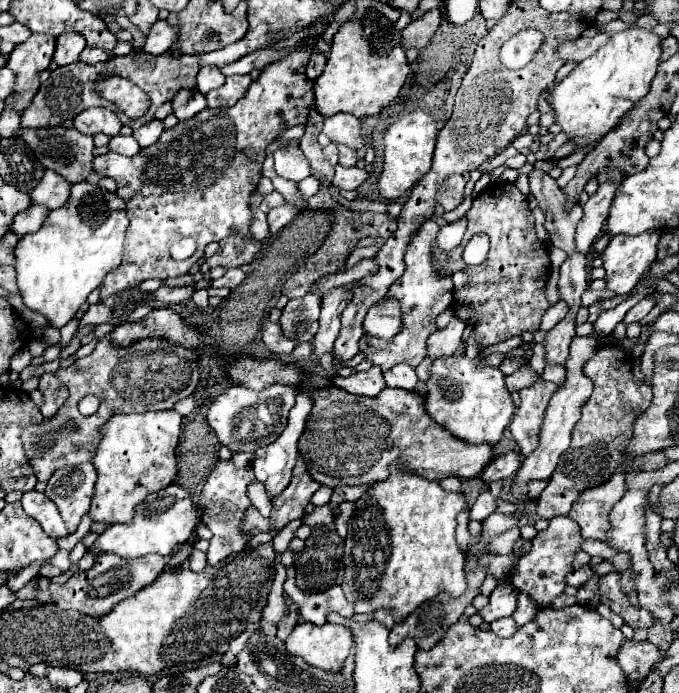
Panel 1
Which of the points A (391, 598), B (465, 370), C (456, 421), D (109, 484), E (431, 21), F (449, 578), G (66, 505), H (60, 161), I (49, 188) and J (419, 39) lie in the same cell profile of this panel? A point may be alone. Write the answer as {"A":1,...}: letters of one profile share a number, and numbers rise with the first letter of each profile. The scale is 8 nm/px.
{"A":1,"B":2,"C":2,"D":3,"E":4,"F":1,"G":5,"H":6,"I":7,"J":4}

